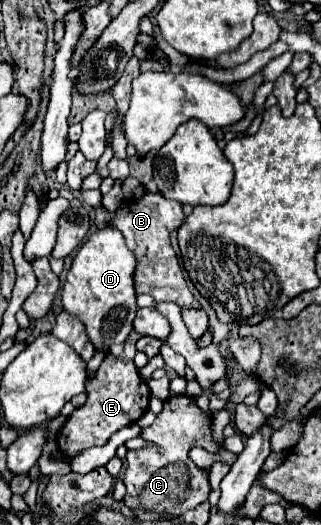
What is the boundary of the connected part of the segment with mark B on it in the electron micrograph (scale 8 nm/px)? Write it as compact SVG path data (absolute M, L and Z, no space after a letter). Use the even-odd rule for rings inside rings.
M147 192L141 200L125 202L115 212L113 224L121 234L125 236L125 244L131 252L137 256L137 272L135 272L135 290L137 294L151 294L155 302L161 300L173 300L185 310L199 310L201 304L193 298L189 292L183 270L179 266L179 260L175 256L175 250L171 248L169 234L171 230L177 230L183 222L183 206L175 200L165 200L159 192Z

